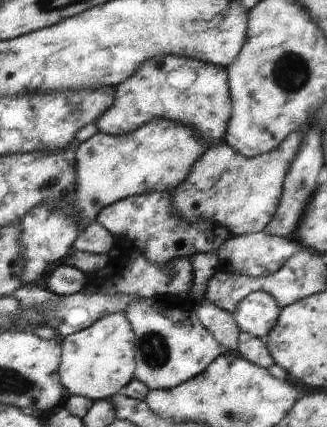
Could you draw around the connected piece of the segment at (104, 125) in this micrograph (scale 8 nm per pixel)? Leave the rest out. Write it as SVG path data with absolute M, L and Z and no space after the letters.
M156 56L142 62L128 78L114 87L114 101L95 121L100 132L110 135L129 134L151 119L164 118L195 129L208 144L223 141L231 116L231 95L226 69L184 56Z

